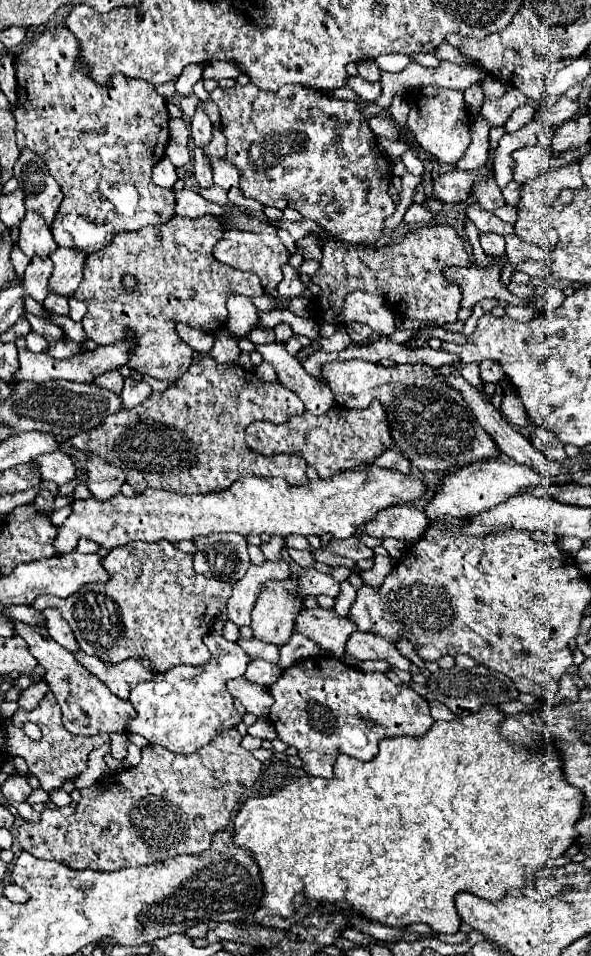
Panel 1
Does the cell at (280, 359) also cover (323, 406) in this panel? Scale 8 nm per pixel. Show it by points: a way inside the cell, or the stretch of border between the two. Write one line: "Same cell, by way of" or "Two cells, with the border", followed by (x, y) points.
Same cell, by way of (323, 405)

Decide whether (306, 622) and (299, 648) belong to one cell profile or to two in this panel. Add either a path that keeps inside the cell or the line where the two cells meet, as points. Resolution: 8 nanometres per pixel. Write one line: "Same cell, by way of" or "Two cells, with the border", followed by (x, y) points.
Two cells, with the border (295, 635), (303, 634), (304, 636), (307, 636), (309, 639), (315, 641), (316, 644), (319, 644), (322, 647), (322, 650)

